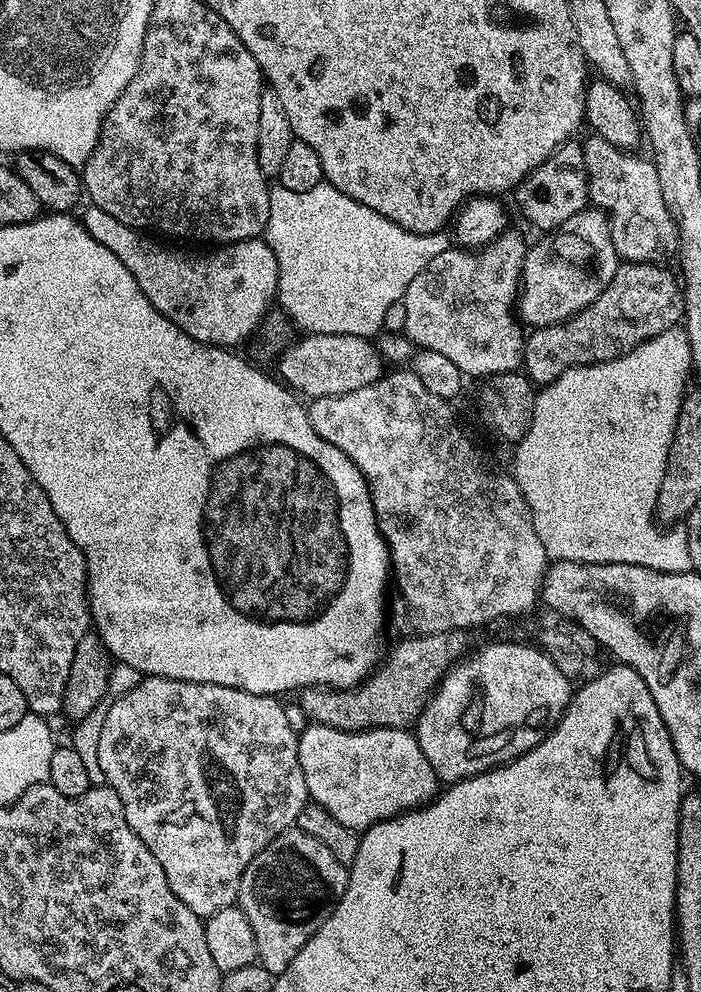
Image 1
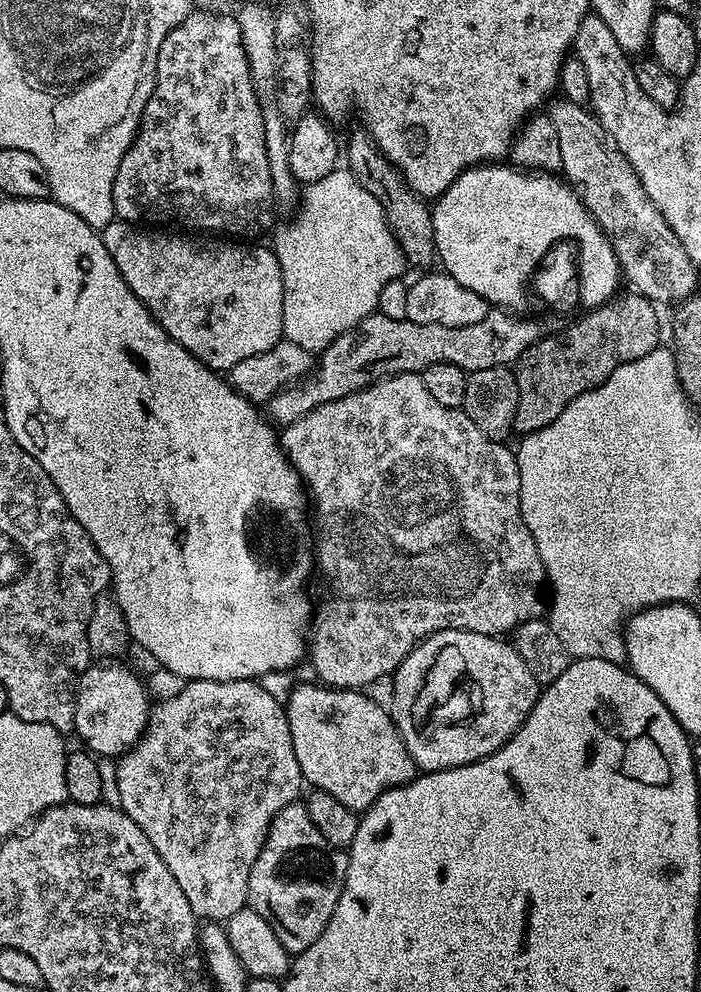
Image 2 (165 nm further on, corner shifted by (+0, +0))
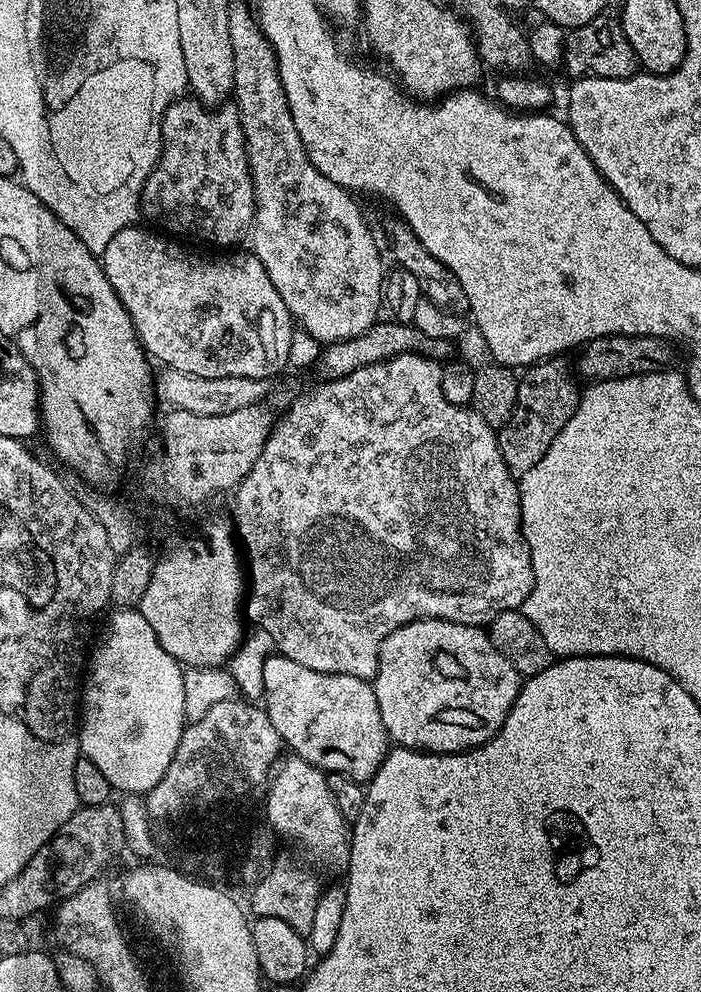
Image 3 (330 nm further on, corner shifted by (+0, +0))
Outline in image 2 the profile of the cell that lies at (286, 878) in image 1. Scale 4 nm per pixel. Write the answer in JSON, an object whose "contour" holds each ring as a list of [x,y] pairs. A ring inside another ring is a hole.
{"contour":[[[300,802],[291,804],[272,819],[268,828],[266,842],[254,870],[250,870],[248,904],[270,922],[278,942],[286,946],[289,954],[305,952],[326,930],[326,922],[330,922],[330,914],[338,906],[347,869],[347,855],[322,838],[307,807]]]}

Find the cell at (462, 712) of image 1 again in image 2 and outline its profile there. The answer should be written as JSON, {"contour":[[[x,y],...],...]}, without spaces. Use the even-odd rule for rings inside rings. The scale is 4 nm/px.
{"contour":[[[451,628],[450,630],[435,632],[433,636],[427,636],[421,644],[414,646],[414,650],[410,650],[410,654],[406,654],[404,661],[398,665],[390,680],[390,683],[392,683],[390,715],[392,721],[396,724],[396,729],[400,731],[400,737],[406,746],[406,750],[410,750],[417,769],[424,772],[441,772],[442,770],[450,770],[451,768],[478,762],[482,758],[486,758],[498,751],[524,725],[524,719],[528,717],[530,710],[536,705],[536,698],[540,695],[542,688],[541,685],[536,683],[530,666],[526,666],[526,662],[522,662],[522,658],[515,646],[509,641],[507,644],[506,641],[507,639],[499,636],[487,636],[477,632],[463,632],[457,628]]]}

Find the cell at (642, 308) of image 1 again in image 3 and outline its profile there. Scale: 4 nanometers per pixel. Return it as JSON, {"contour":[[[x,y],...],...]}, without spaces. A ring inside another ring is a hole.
{"contour":[[[567,359],[542,360],[539,364],[531,365],[519,377],[516,409],[498,432],[502,462],[506,462],[506,466],[517,478],[542,462],[546,450],[550,450],[550,442],[554,442],[558,430],[562,430],[562,426],[570,422],[574,410],[580,404],[581,385],[576,385],[577,377],[569,361],[567,364],[564,360]]]}

